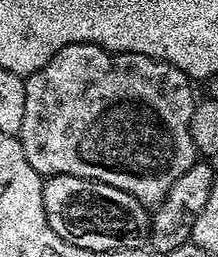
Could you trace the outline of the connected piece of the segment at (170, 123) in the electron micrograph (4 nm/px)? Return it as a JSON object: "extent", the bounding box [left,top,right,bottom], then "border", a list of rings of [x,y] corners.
{"extent":[19,43,199,207],"border":[[[71,43],[63,47],[53,56],[46,65],[39,67],[39,71],[25,77],[25,90],[27,91],[27,104],[23,110],[23,127],[19,140],[23,151],[27,155],[27,163],[35,167],[35,171],[45,177],[55,175],[71,175],[83,177],[87,181],[107,183],[111,187],[119,187],[119,191],[127,191],[135,199],[139,199],[146,207],[156,207],[167,195],[167,191],[198,160],[199,154],[195,143],[191,139],[191,115],[195,104],[191,78],[182,69],[168,65],[166,61],[156,61],[154,57],[139,55],[138,53],[110,53],[109,50],[92,45],[91,43]]]}

